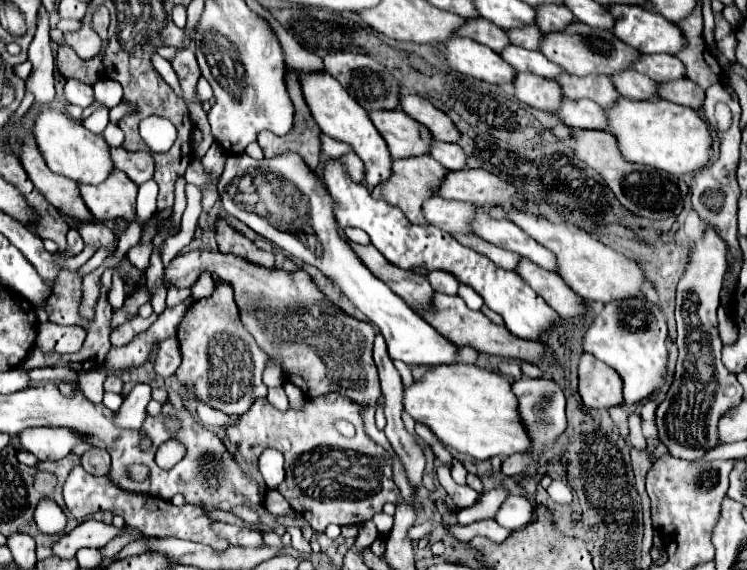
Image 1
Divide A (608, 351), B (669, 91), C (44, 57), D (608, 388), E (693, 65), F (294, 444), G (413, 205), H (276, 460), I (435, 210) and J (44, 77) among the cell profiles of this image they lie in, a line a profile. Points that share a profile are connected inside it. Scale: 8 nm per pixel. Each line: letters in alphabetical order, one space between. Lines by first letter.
A
B
C J
D
E
F
G
H
I

